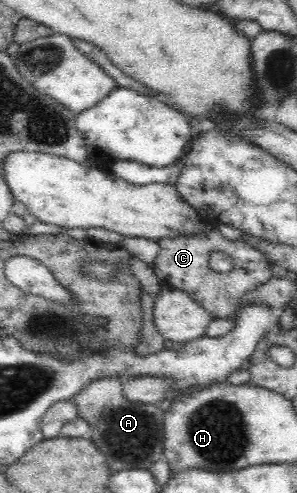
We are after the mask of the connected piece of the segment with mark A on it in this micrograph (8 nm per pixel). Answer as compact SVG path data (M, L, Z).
M101 375L69 398L78 408L78 418L88 422L91 431L89 439L104 456L110 471L149 469L154 462L164 460L165 411L155 404L142 404L126 399L123 394L125 380L126 378L120 378L120 375Z

